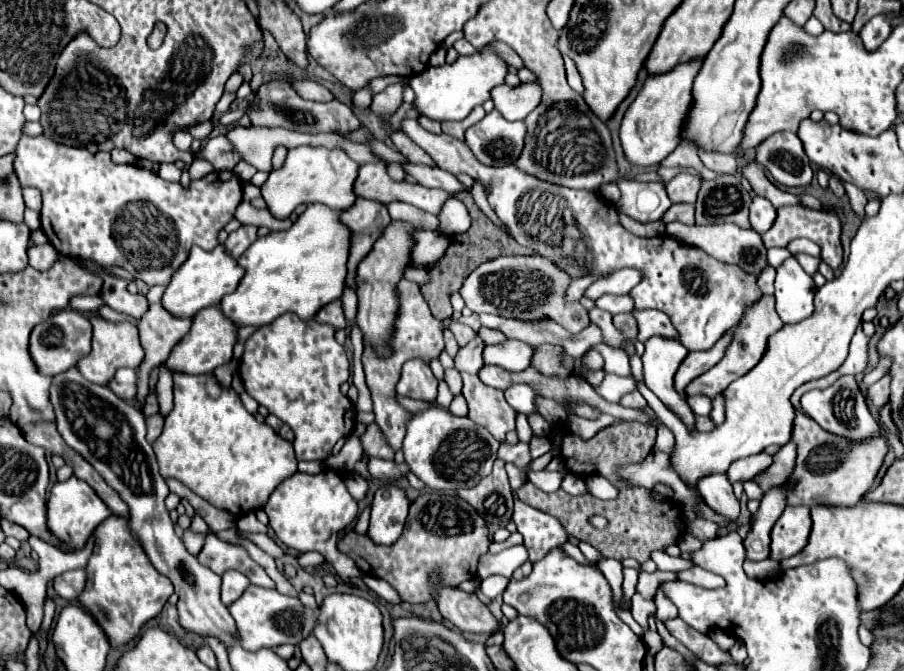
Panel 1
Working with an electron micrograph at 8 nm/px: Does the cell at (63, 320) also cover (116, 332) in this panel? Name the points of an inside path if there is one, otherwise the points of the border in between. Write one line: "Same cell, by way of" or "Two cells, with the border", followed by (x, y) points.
Two cells, with the border (77, 368), (77, 364), (79, 364), (79, 362), (83, 360), (85, 356), (88, 356), (91, 351), (93, 327), (89, 317)

